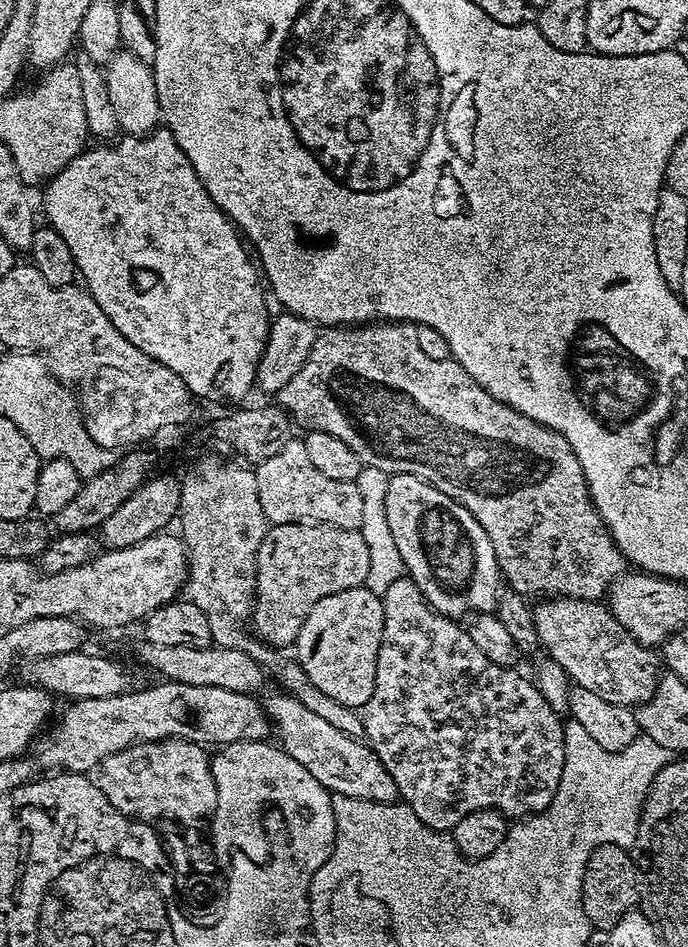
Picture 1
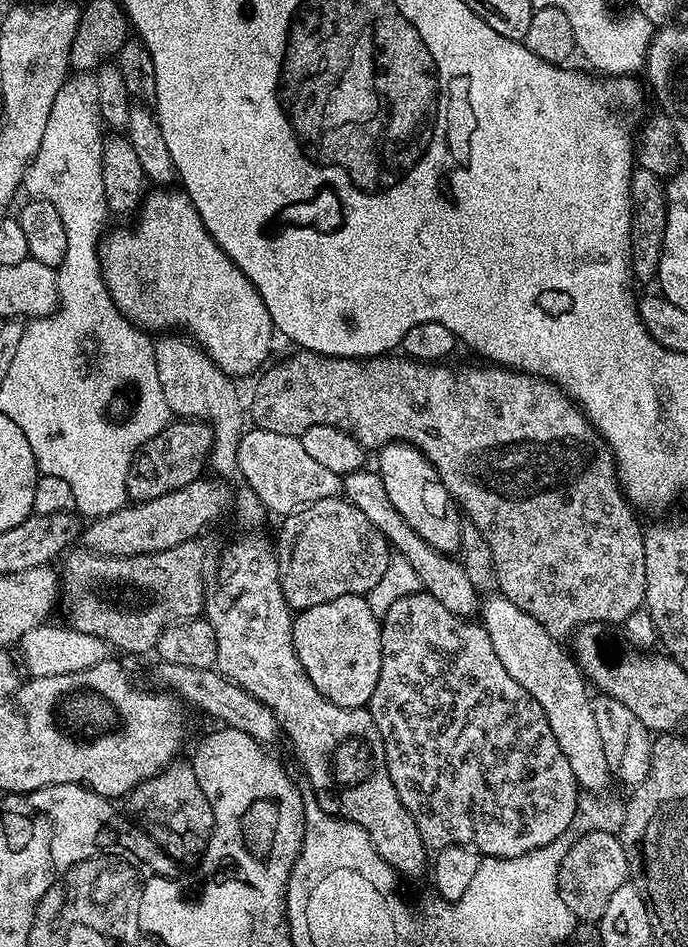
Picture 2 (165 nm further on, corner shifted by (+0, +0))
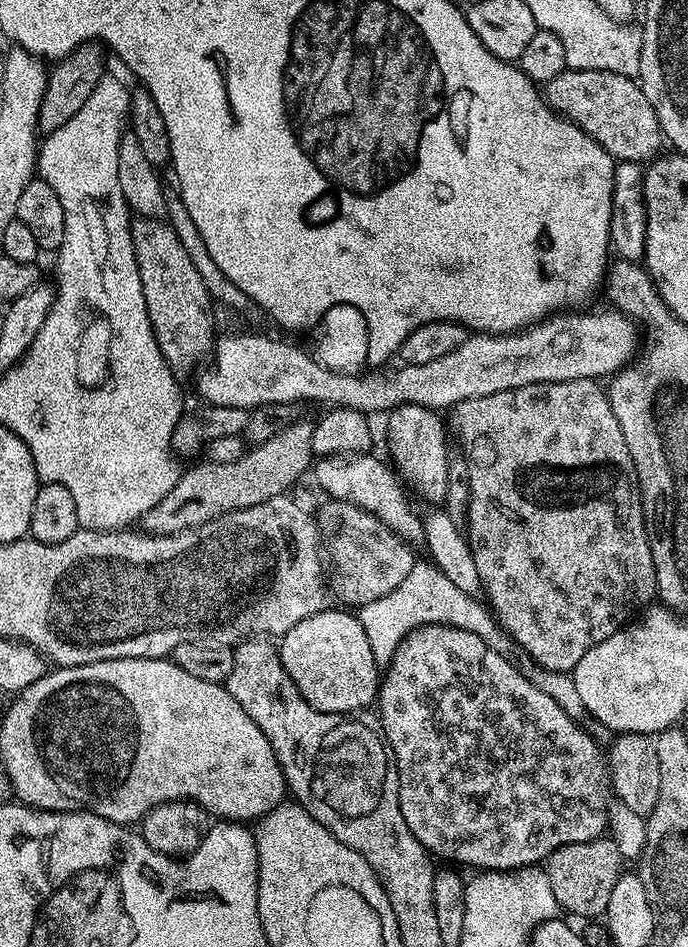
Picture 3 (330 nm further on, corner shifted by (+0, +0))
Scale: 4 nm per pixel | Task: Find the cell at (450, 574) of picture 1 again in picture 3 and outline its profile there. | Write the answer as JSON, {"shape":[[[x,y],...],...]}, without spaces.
{"shape":[[[404,404],[404,412],[397,412],[393,408],[392,410],[396,413],[396,416],[393,416],[391,412],[387,413],[388,444],[392,447],[393,461],[391,460],[391,463],[398,469],[399,475],[409,485],[412,483],[422,495],[440,498],[443,497],[448,481],[450,449],[448,449],[447,442],[444,441],[444,427],[446,424],[443,419],[432,420],[432,416],[428,416],[431,408],[420,412],[422,407],[421,404],[415,404],[413,408],[407,408]]]}

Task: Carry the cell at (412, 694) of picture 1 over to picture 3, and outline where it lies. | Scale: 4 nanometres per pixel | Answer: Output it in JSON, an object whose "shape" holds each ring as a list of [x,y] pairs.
{"shape":[[[423,624],[405,634],[386,665],[388,673],[385,676],[383,673],[378,684],[380,727],[394,761],[394,776],[400,787],[400,809],[402,818],[406,818],[406,826],[410,826],[425,852],[433,857],[457,860],[460,864],[473,864],[476,870],[524,870],[539,865],[536,864],[539,860],[540,863],[547,861],[562,846],[601,839],[609,827],[610,801],[604,797],[601,785],[604,776],[606,780],[602,752],[600,756],[595,742],[580,729],[577,721],[565,714],[550,694],[543,692],[529,677],[527,680],[511,663],[509,657],[496,653],[482,637],[470,630],[458,629],[454,625]]]}

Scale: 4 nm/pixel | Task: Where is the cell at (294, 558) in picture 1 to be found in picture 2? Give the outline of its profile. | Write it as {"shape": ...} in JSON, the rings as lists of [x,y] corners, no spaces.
{"shape":[[[331,496],[325,500],[319,500],[318,502],[314,502],[309,508],[302,508],[299,512],[293,512],[291,516],[283,517],[279,523],[280,533],[274,536],[274,547],[276,549],[276,561],[280,567],[282,594],[286,598],[289,609],[303,610],[305,608],[313,608],[314,606],[322,606],[322,602],[330,602],[339,596],[364,596],[382,580],[382,574],[386,571],[390,557],[388,539],[378,530],[378,526],[374,526],[370,522],[370,518],[366,518],[366,514],[362,514],[362,510],[358,510],[358,506],[354,506],[347,498]]]}

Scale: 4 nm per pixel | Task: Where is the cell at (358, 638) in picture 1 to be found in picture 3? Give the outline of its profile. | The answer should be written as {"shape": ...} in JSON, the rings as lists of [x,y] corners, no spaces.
{"shape":[[[325,610],[307,616],[302,622],[298,622],[298,626],[294,626],[286,633],[278,644],[280,653],[280,661],[286,670],[286,674],[290,674],[290,678],[294,682],[294,686],[302,694],[302,698],[310,706],[314,706],[314,710],[319,712],[335,712],[337,714],[345,714],[344,712],[359,713],[361,710],[367,709],[368,704],[377,699],[378,696],[378,665],[375,662],[374,653],[370,648],[370,642],[367,641],[366,630],[360,624],[359,615],[350,613],[348,610],[340,610],[344,612],[332,612],[333,610]]]}

